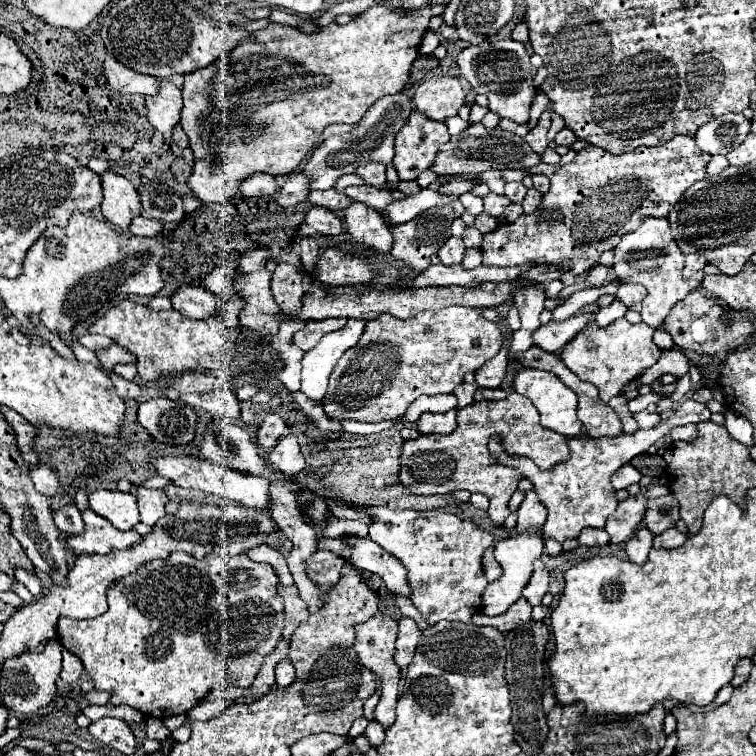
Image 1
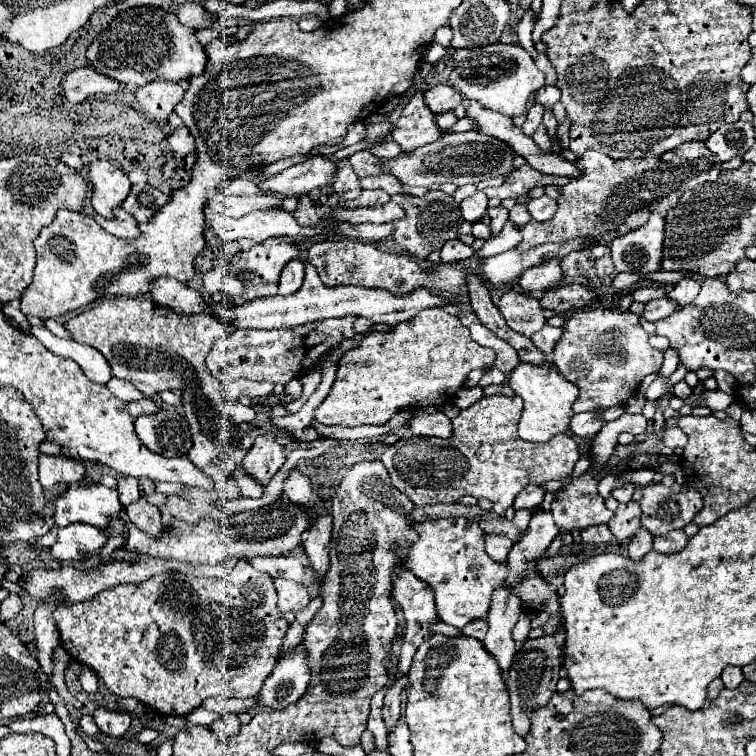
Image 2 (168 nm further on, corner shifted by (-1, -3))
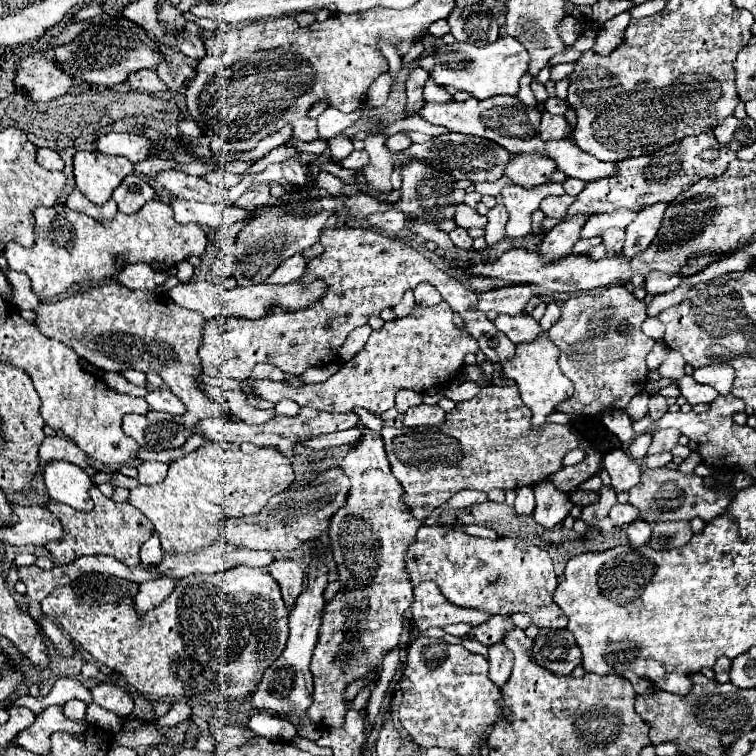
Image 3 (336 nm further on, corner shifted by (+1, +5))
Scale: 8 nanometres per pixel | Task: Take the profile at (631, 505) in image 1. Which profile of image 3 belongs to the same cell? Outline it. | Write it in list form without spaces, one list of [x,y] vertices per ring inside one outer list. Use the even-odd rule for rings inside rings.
[[[614,504],[612,510],[610,510],[610,518],[614,522],[614,526],[624,526],[624,524],[630,524],[638,518],[638,510],[632,506],[632,504]]]

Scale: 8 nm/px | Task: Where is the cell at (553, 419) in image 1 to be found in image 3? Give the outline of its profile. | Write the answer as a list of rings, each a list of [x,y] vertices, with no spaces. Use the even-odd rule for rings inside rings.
[[[540,336],[534,342],[518,344],[514,358],[502,364],[502,376],[516,382],[522,402],[532,410],[532,420],[530,420],[532,430],[542,428],[546,424],[546,418],[552,412],[556,412],[556,406],[566,398],[570,398],[574,392],[572,382],[560,372],[556,360],[558,360],[558,348],[548,338]]]

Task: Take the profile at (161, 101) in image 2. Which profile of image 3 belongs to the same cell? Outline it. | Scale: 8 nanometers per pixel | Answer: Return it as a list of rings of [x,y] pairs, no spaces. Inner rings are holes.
[[[138,70],[132,76],[128,76],[128,82],[134,90],[140,90],[140,92],[164,94],[168,90],[166,84],[158,78],[158,74],[154,70]]]

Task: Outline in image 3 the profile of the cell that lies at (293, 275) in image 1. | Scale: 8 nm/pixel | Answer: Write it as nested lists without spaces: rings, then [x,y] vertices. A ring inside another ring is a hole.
[[[296,254],[290,260],[286,260],[284,264],[278,266],[278,270],[266,280],[270,284],[288,284],[298,280],[304,274],[304,256]]]

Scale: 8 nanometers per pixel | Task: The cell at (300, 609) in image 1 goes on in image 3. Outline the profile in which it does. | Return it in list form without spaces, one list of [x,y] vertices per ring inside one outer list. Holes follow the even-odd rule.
[[[278,560],[272,566],[268,566],[268,572],[278,582],[278,586],[282,590],[284,604],[288,608],[292,608],[296,598],[304,590],[304,572],[302,572],[302,566],[292,562],[292,560]]]

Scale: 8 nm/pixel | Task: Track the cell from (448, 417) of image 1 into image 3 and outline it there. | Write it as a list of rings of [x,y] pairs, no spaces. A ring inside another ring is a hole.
[[[420,404],[410,408],[404,414],[404,426],[414,428],[414,426],[442,426],[444,424],[444,410],[440,406],[428,406],[428,404]]]

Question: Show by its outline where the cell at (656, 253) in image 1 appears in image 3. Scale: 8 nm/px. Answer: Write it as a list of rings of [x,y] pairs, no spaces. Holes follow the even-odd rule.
[[[658,202],[654,206],[646,206],[634,220],[630,226],[626,226],[626,240],[624,240],[624,248],[622,248],[622,256],[626,256],[628,260],[636,256],[638,250],[644,250],[656,236],[662,218],[664,218],[664,210],[668,204]]]

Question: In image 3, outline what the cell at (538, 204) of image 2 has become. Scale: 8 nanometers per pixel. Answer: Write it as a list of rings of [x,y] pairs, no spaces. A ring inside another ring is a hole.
[[[546,196],[540,204],[540,210],[550,218],[564,218],[568,206],[574,202],[574,196]]]

